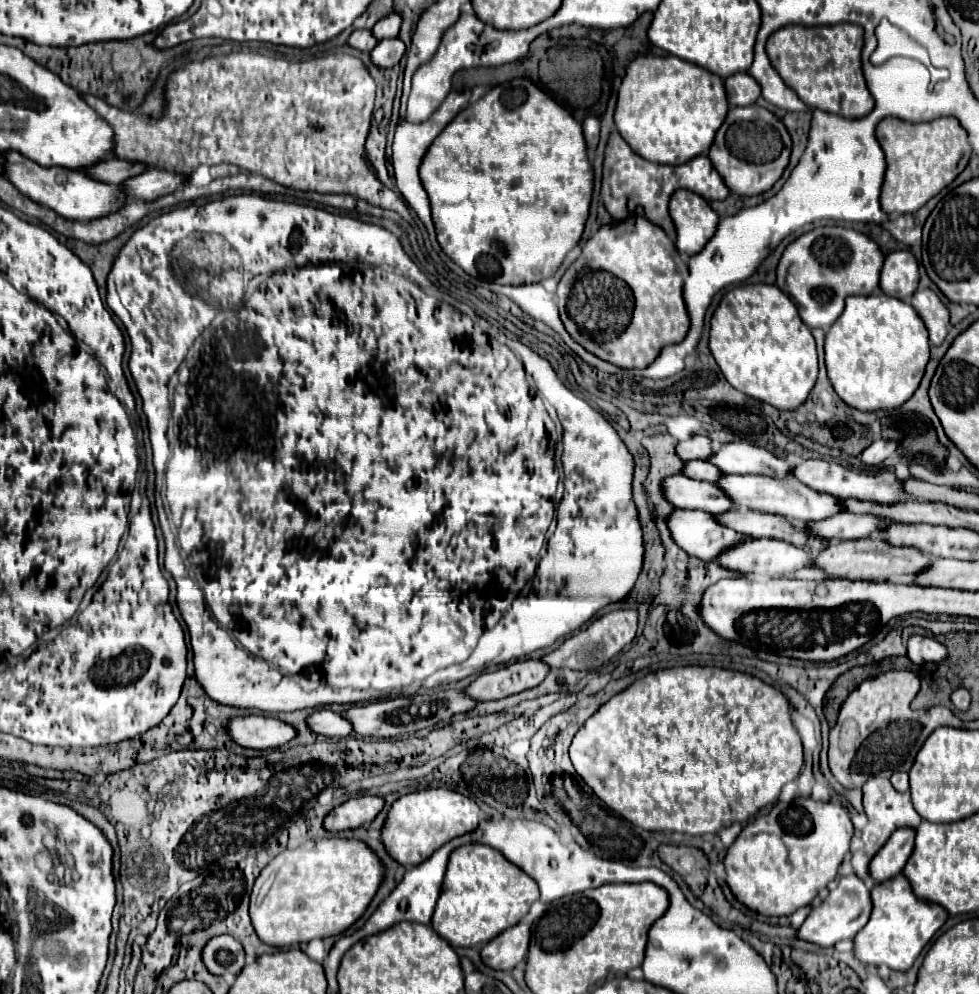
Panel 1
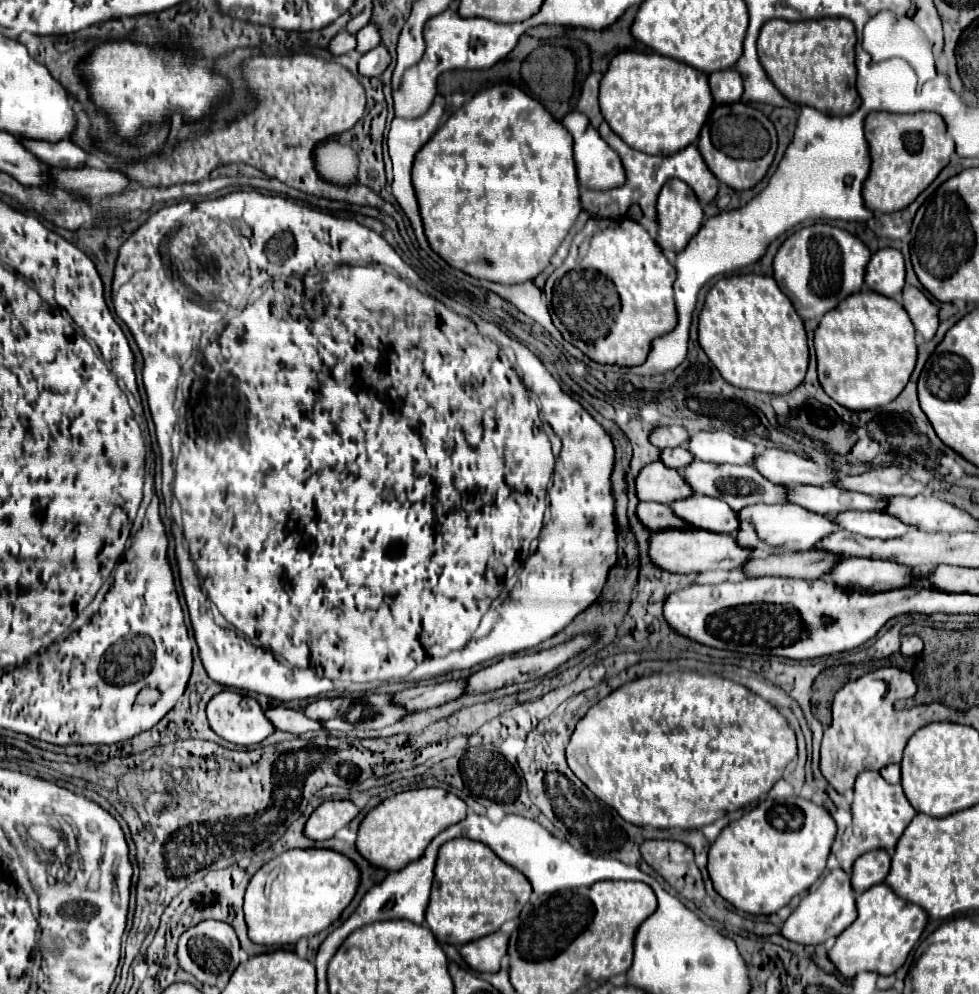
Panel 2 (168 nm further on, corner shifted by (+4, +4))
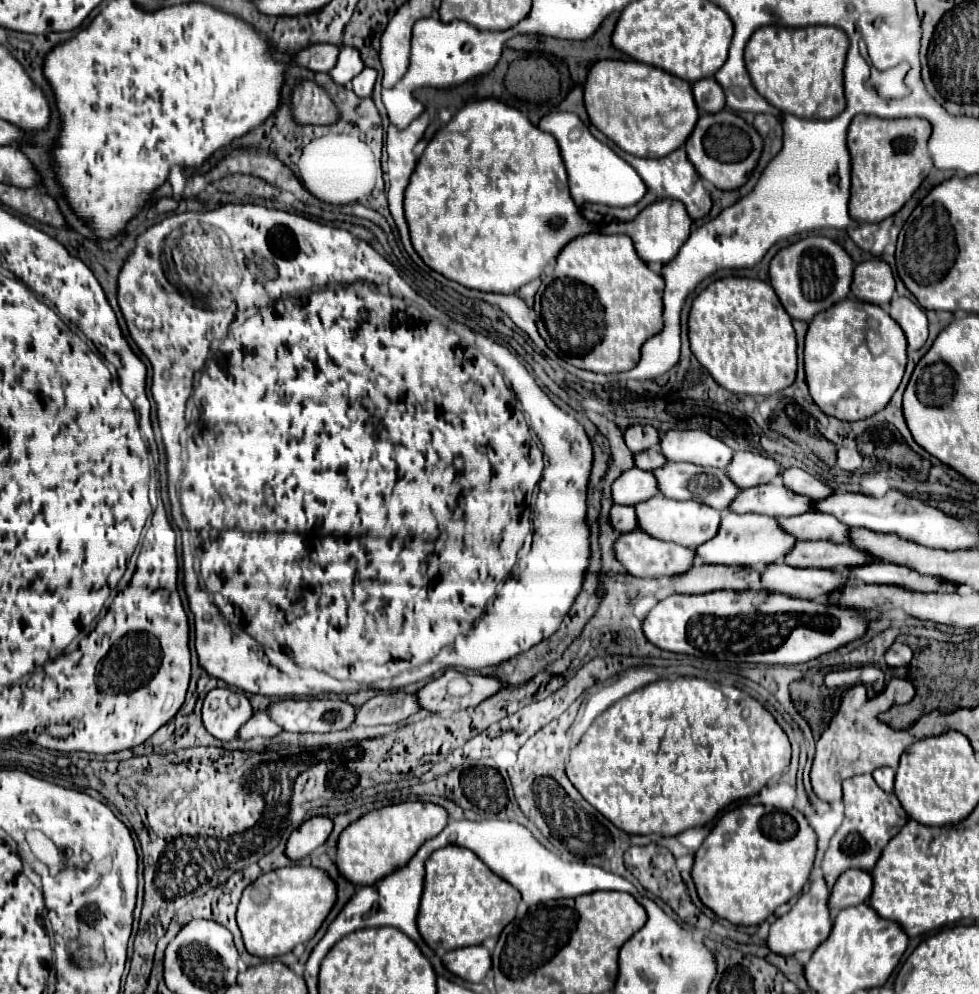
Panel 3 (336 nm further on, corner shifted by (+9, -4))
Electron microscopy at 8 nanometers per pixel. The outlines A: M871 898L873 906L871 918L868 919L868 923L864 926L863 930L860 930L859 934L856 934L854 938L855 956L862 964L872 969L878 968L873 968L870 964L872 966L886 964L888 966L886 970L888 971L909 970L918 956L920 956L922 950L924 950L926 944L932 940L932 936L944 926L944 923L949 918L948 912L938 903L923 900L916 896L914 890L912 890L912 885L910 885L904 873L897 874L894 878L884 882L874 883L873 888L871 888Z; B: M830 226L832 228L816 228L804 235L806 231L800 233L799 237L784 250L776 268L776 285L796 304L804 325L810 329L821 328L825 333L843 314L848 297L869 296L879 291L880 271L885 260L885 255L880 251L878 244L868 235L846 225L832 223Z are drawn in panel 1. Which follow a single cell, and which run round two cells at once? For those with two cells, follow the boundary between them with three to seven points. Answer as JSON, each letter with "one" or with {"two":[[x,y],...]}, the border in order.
{"A":"one","B":"one"}

